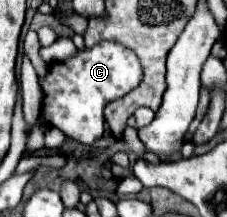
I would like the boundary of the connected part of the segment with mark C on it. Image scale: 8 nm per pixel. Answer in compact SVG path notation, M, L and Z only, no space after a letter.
M110 41L96 43L96 47L78 51L76 57L64 63L50 65L48 75L40 79L44 91L42 113L64 135L84 145L94 145L104 135L104 103L120 97L120 91L122 95L132 91L140 83L140 77L140 61L130 49Z

